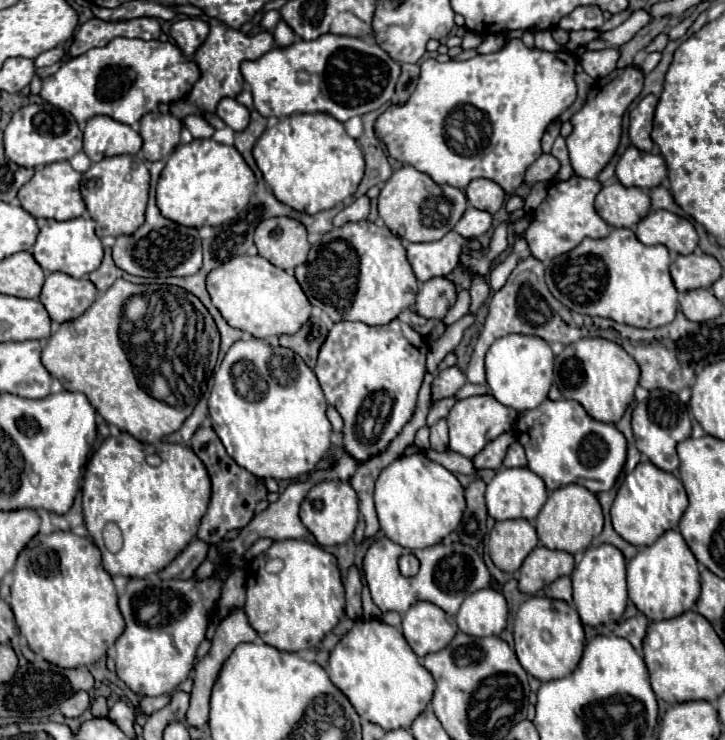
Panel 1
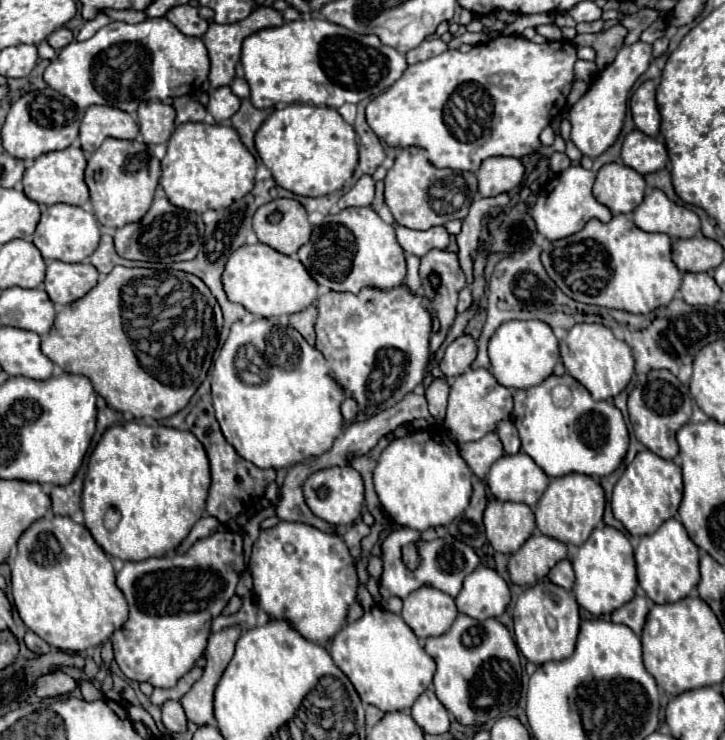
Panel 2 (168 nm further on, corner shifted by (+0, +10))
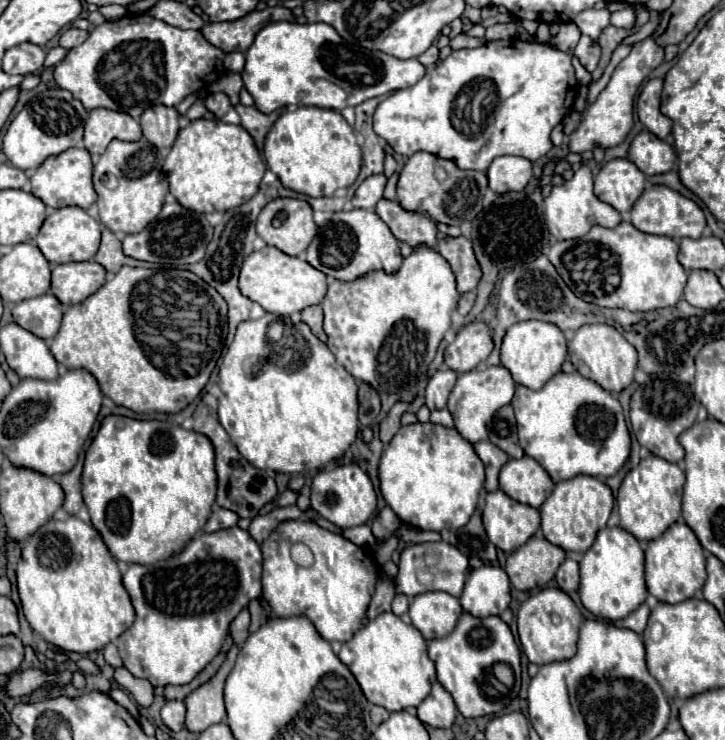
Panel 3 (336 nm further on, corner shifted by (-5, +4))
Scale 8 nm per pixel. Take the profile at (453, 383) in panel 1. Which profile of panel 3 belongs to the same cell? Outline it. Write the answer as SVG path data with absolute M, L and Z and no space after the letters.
M483 322L465 324L453 342L445 348L445 366L457 374L475 370L491 354L493 340L489 326Z

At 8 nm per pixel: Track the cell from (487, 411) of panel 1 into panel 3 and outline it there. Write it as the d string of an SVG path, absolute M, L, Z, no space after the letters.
M491 366L491 368L475 368L457 378L455 388L451 390L447 410L455 420L455 430L471 444L487 440L487 424L495 416L495 412L507 404L511 404L515 394L515 382L507 368Z

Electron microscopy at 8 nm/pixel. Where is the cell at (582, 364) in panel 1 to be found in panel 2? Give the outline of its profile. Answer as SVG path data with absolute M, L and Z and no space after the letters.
M576 324L560 342L560 356L566 372L574 376L594 400L610 400L618 396L634 374L634 356L626 342L618 340L610 328L602 324Z

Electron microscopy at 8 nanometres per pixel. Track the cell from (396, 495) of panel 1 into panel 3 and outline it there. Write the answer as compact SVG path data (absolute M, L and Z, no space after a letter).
M437 424L401 426L379 462L379 488L389 508L403 524L419 530L461 528L471 518L483 490L483 462L455 428Z

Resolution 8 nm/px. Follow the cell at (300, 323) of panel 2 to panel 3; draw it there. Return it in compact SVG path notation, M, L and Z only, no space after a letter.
M309 306L309 308L305 308L303 312L301 312L301 322L305 322L309 328L311 328L311 332L321 340L321 342L327 342L327 336L325 336L325 332L323 332L323 310L319 308L319 306Z

